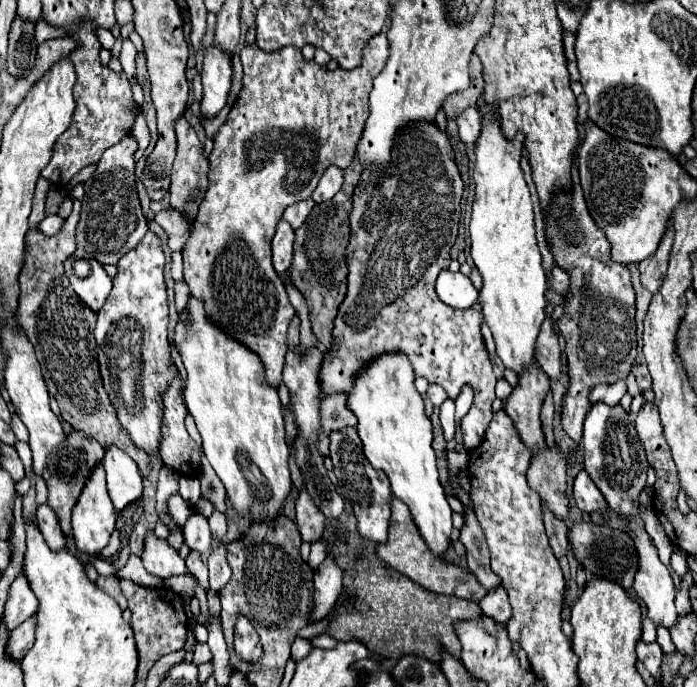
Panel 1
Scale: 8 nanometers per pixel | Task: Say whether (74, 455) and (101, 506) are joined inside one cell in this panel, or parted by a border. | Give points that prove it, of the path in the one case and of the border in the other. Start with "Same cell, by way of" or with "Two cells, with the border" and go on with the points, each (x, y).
Two cells, with the border (72, 533), (73, 507), (78, 503), (91, 473), (94, 473), (94, 470), (102, 464)

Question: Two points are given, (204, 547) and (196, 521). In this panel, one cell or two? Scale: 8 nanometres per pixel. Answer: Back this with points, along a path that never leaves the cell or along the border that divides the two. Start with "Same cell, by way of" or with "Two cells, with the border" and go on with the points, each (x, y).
Same cell, by way of (203, 528)

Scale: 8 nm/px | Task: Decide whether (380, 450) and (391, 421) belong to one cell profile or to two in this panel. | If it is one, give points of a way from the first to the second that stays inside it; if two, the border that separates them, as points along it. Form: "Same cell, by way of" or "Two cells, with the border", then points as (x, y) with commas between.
Same cell, by way of (388, 436)

